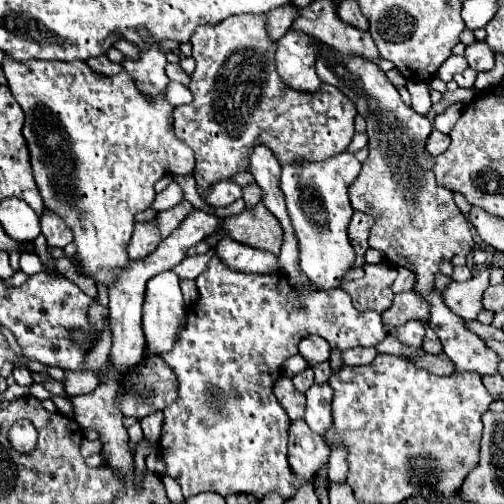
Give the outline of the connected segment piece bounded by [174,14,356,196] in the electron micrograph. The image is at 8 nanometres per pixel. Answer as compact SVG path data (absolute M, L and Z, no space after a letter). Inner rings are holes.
M266 14L230 16L218 24L200 26L192 36L192 56L196 60L196 70L188 88L194 100L186 106L174 108L174 132L178 140L186 142L194 150L194 180L200 196L208 192L214 182L232 180L238 172L246 172L250 168L250 154L258 144L266 144L280 166L290 162L320 162L348 148L354 136L354 104L338 88L324 82L316 92L294 92L282 82L274 60L276 42L270 40L266 32ZM232 54L234 72L220 72Z

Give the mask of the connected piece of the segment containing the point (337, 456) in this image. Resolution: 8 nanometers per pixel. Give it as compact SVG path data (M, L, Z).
M330 448L330 460L328 460L328 480L334 484L342 484L346 478L346 452L342 448Z

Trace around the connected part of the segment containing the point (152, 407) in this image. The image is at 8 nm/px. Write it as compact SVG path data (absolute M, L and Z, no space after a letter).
M152 358L136 366L120 384L120 410L124 416L144 418L168 408L178 396L178 380L162 358Z

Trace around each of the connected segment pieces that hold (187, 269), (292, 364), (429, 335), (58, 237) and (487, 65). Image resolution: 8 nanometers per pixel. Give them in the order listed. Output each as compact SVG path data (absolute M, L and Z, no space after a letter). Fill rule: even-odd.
M206 252L202 256L192 256L192 258L184 258L178 266L174 266L172 270L180 276L180 278L186 278L186 280L194 280L198 274L202 274L206 268L208 268L208 262L210 258L214 256L214 252Z
M296 354L284 362L284 376L288 376L288 378L296 376L302 370L306 370L306 360L302 360L300 354Z
M430 328L426 330L426 338L424 338L422 348L424 348L428 354L440 354L440 352L442 352L442 344L440 344L437 334L433 330L430 330Z
M44 208L44 214L40 216L40 228L42 228L42 234L46 236L46 242L52 244L52 246L60 246L64 248L68 242L72 242L72 230L66 226L66 222Z
M474 42L466 48L464 58L468 60L468 66L476 72L492 70L494 68L494 52L488 48L486 42Z

